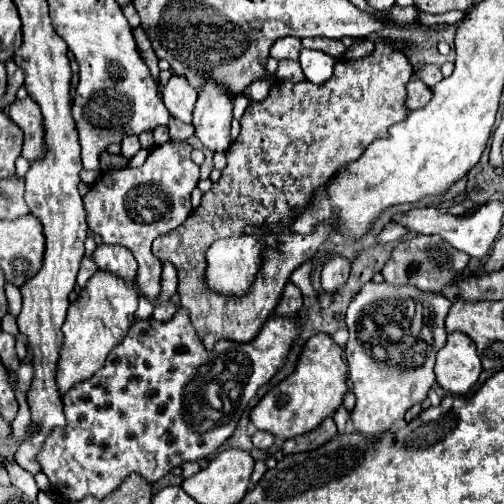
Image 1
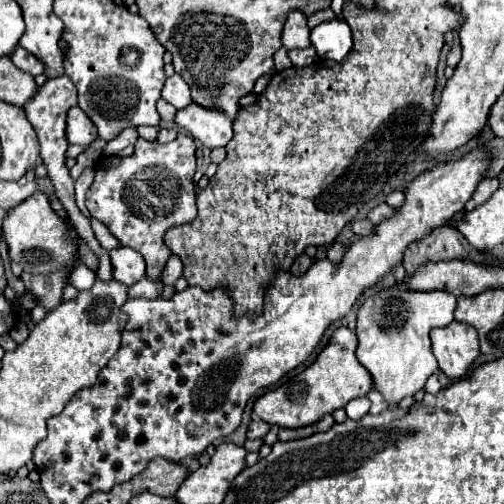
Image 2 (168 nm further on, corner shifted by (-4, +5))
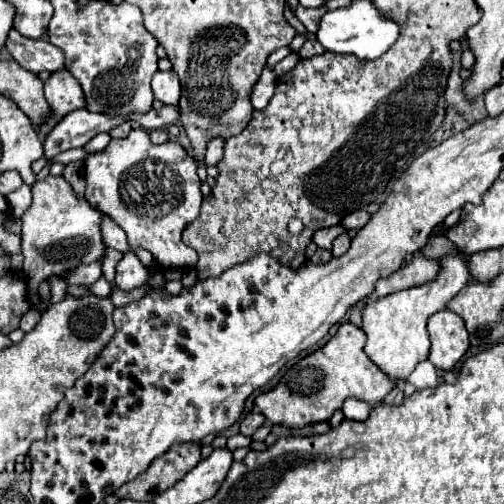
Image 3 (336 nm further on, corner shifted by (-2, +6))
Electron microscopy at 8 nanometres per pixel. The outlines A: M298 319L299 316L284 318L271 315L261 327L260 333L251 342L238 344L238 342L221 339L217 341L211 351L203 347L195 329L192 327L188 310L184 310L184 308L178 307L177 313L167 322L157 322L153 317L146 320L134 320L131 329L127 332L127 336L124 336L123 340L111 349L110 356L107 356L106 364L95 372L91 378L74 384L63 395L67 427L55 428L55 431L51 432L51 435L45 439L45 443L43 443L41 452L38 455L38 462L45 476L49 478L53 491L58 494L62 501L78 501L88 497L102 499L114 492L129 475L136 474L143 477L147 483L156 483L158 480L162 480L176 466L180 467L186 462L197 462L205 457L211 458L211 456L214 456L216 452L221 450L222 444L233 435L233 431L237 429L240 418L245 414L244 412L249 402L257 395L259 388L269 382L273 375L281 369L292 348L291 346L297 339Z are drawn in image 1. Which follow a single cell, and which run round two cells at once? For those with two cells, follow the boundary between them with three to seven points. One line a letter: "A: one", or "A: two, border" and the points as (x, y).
A: one

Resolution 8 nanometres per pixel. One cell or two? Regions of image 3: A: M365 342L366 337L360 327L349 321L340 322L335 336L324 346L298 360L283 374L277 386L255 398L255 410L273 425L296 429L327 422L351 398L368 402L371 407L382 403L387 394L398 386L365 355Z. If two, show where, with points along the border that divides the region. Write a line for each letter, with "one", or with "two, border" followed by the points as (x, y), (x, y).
A: one

